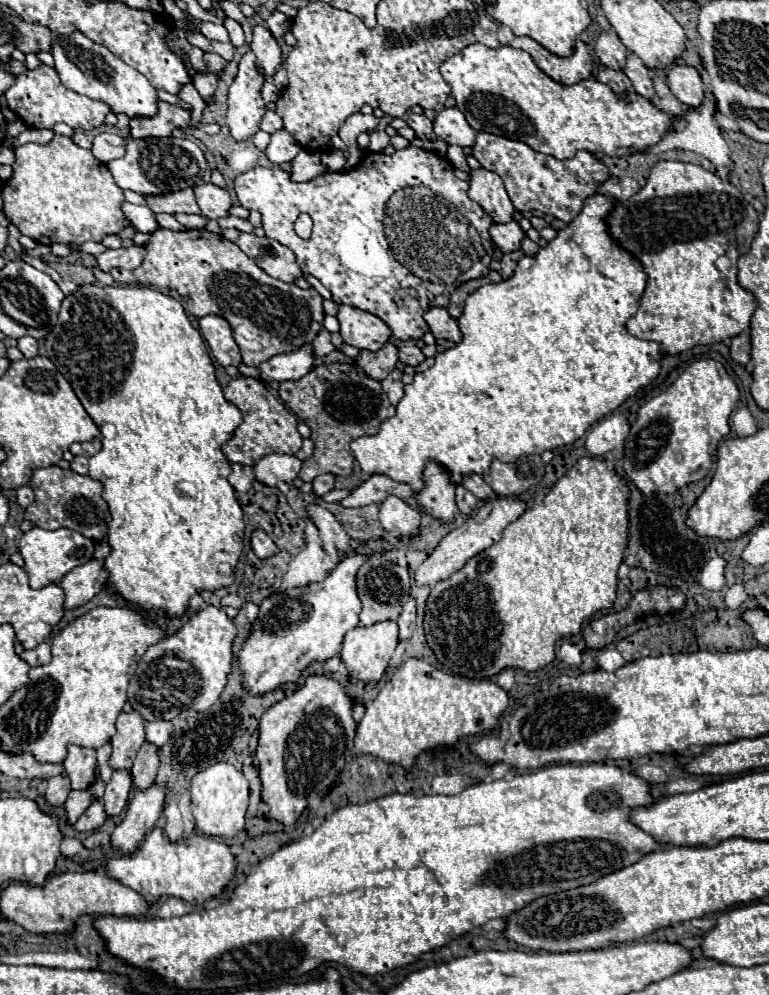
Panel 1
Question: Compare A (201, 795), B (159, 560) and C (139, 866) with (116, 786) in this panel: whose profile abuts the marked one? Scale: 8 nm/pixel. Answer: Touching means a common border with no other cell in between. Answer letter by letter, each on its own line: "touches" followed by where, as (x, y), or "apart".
A: apart
B: apart
C: apart

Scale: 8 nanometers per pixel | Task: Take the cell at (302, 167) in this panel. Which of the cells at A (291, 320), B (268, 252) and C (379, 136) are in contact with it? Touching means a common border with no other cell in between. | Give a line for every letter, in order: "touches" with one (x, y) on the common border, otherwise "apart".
A: apart
B: apart
C: apart

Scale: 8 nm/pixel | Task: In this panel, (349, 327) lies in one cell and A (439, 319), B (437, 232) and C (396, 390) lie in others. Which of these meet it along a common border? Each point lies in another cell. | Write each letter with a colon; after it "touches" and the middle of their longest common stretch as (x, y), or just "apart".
A: apart
B: touches (369, 313)
C: apart

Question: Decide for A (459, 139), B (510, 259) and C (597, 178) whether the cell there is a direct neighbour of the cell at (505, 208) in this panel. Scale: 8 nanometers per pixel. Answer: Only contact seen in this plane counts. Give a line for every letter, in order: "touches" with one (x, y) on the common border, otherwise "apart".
A: apart
B: apart
C: touches (502, 182)

